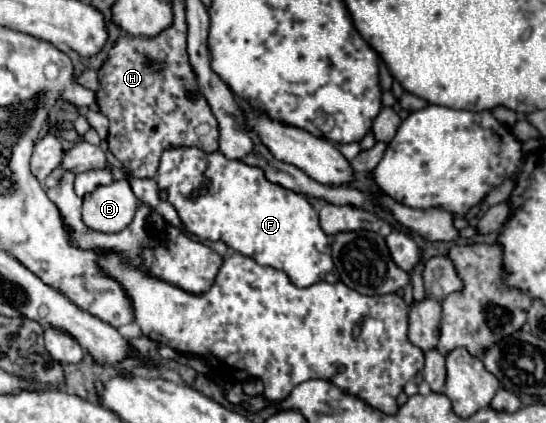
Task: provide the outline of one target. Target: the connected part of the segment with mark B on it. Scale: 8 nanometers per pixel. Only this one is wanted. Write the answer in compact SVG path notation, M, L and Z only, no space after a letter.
M120 178L84 196L82 220L90 230L116 234L132 222L138 206L140 202L132 194L128 180Z

